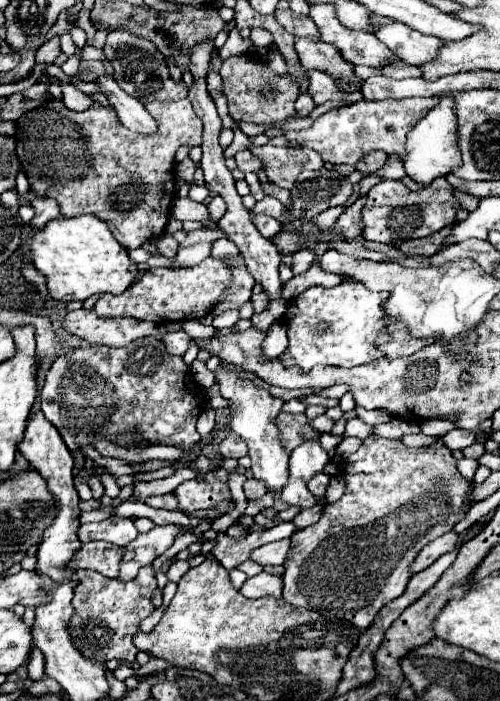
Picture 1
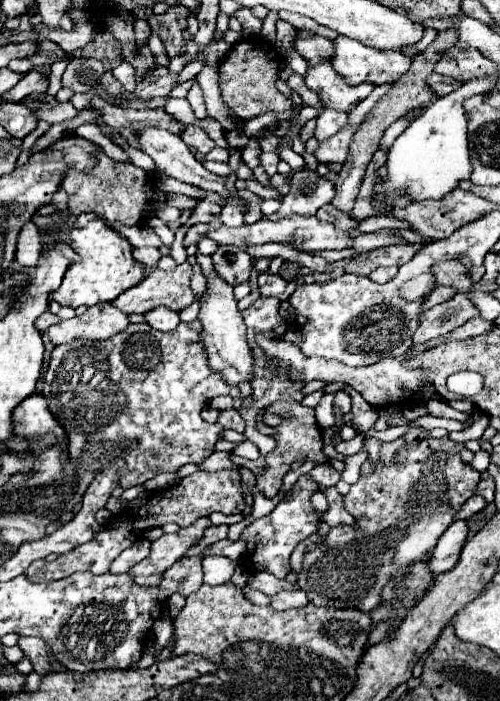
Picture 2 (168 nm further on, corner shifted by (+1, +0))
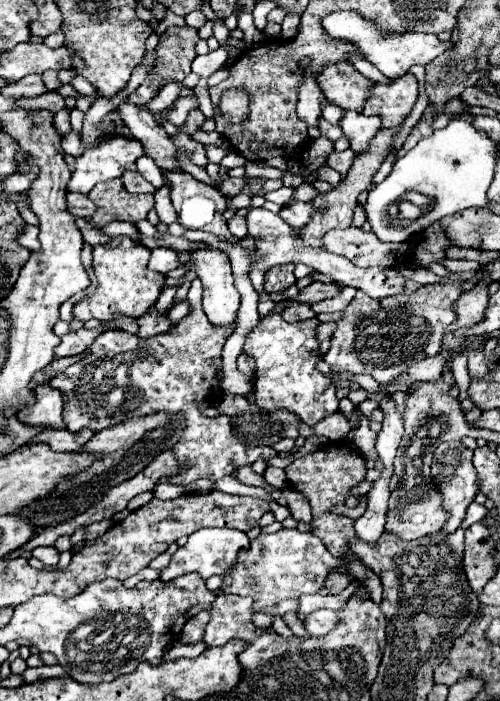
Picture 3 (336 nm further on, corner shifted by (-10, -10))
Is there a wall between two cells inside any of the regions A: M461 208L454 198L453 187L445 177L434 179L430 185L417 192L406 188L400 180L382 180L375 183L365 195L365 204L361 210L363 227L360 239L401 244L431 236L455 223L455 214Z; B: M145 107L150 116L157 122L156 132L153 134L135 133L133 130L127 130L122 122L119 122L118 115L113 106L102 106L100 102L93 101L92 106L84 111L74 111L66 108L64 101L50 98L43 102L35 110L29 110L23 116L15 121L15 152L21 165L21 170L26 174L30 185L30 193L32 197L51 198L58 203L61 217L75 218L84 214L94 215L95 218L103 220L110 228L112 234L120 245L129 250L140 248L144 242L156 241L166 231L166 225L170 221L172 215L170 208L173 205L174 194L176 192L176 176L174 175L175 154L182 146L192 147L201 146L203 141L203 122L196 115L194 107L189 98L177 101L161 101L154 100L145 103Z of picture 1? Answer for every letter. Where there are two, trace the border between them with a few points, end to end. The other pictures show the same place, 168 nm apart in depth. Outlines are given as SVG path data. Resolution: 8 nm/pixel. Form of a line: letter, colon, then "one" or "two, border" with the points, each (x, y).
A: one
B: one

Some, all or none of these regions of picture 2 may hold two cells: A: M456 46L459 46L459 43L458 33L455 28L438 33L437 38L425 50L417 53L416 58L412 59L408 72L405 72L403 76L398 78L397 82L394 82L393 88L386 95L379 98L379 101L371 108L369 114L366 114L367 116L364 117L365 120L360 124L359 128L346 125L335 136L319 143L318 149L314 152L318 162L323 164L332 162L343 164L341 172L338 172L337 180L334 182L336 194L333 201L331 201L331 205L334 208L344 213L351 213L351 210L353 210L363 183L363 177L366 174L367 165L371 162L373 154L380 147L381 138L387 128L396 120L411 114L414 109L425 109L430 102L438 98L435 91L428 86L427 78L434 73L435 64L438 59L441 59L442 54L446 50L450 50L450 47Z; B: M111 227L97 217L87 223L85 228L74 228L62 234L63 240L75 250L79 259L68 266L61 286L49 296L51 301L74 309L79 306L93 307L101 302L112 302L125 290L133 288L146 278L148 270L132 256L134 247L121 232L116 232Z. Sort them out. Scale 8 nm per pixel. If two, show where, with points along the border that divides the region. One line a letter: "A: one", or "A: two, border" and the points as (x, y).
A: two, border (357, 128), (348, 145), (347, 156), (343, 163)
B: one

